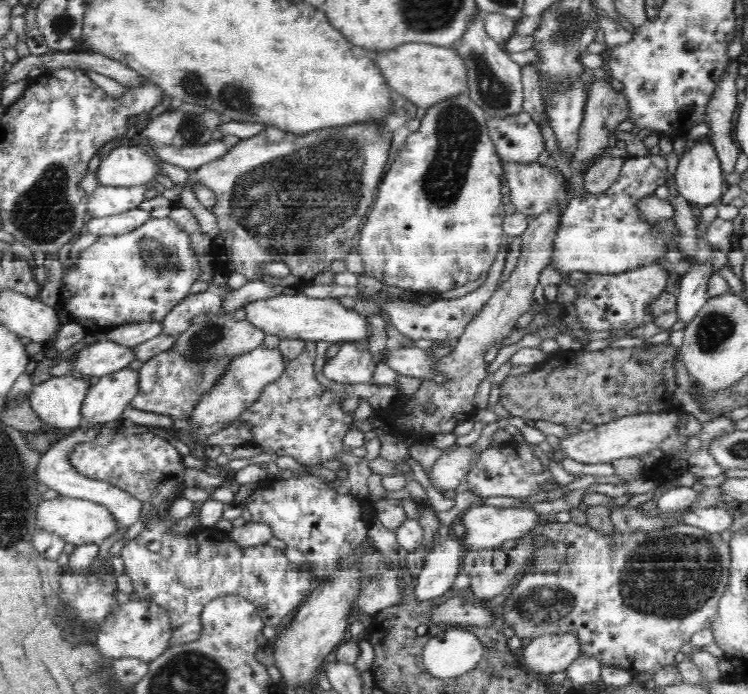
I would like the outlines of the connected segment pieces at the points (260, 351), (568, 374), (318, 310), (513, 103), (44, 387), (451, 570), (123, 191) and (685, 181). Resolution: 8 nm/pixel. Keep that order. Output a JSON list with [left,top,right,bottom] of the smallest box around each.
[[193,341,286,441],[500,340,684,426],[243,293,370,342],[451,4,523,116],[30,374,91,428],[414,536,469,600],[87,184,145,216],[675,138,726,208]]

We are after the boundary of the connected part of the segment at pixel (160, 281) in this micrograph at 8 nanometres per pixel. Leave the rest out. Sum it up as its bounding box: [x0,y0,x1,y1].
[59,215,202,334]

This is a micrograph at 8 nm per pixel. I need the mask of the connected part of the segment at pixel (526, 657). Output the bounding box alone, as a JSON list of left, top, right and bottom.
[520,631,584,674]

